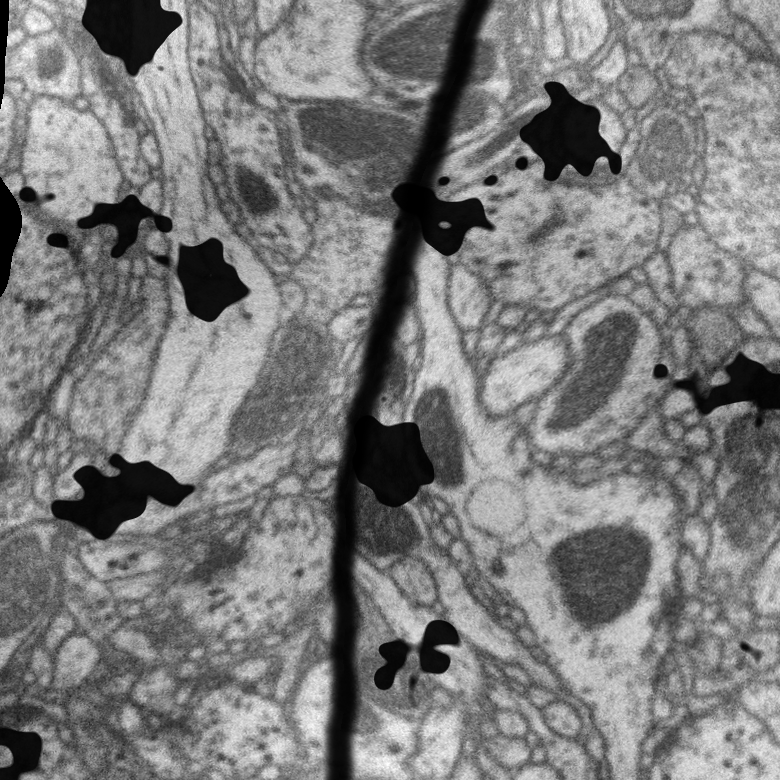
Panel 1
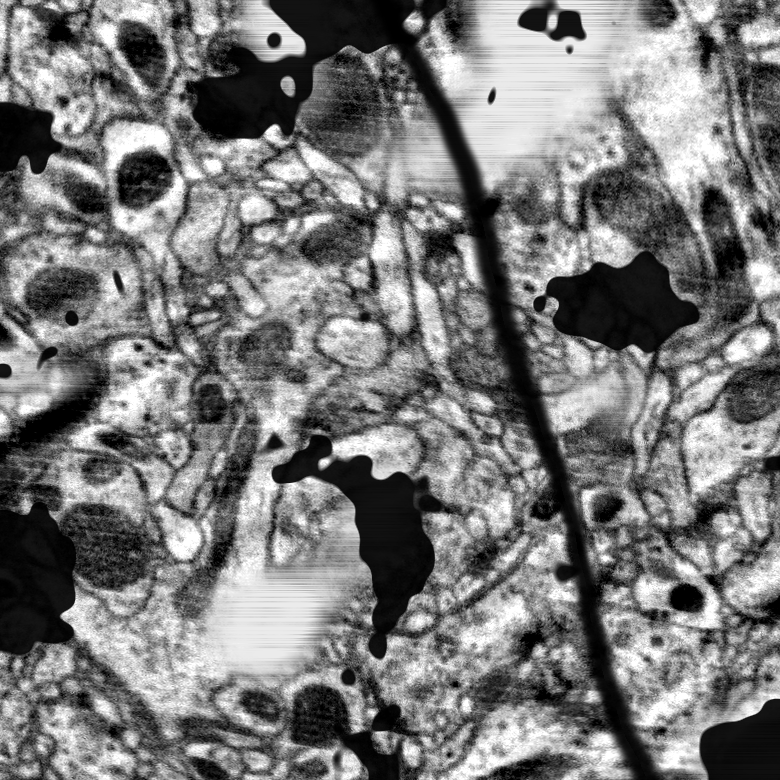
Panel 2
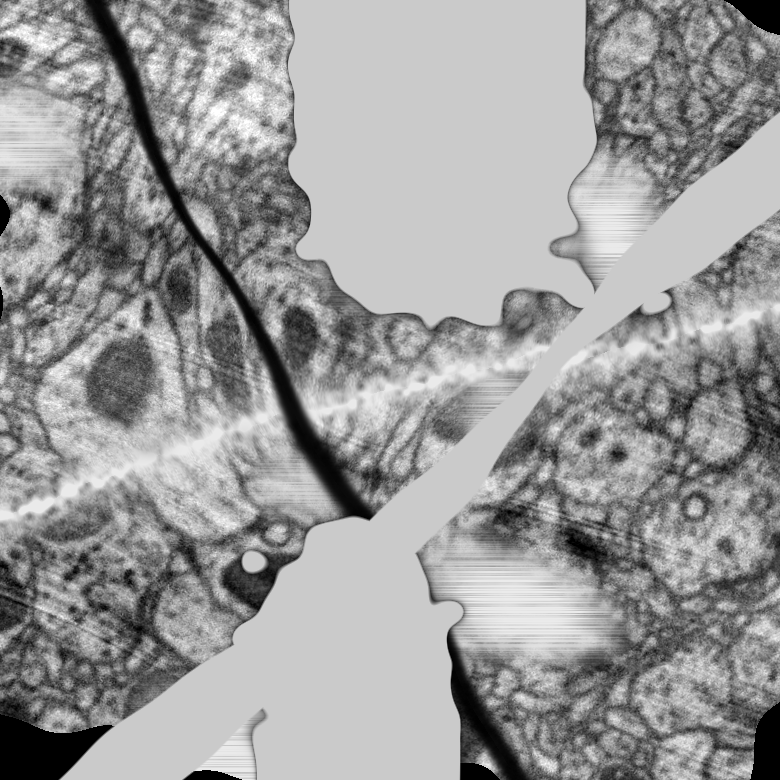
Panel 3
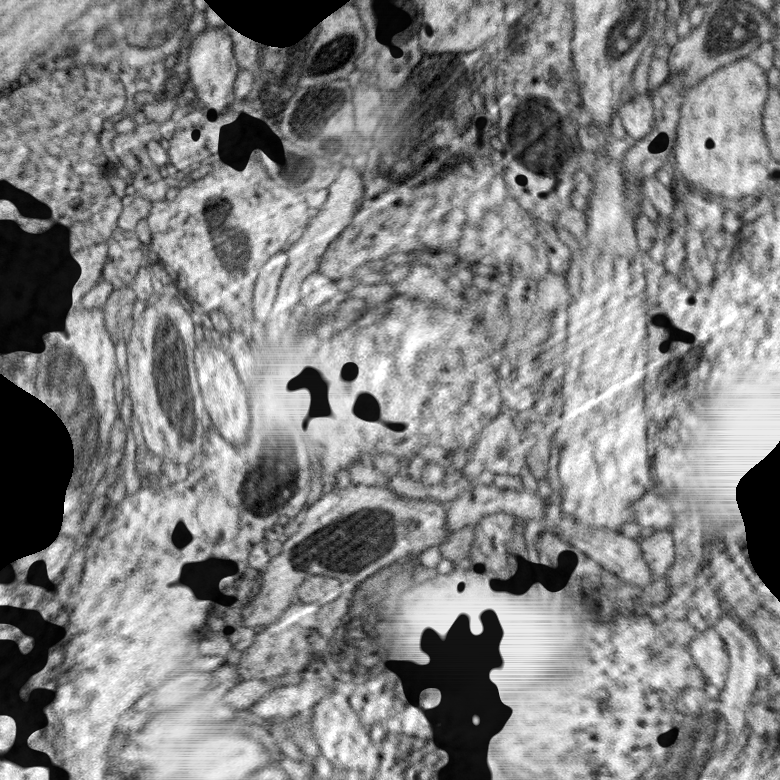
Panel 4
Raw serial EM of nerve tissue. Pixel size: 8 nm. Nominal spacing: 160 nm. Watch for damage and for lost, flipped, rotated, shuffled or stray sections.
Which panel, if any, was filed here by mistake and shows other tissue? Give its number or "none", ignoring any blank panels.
2

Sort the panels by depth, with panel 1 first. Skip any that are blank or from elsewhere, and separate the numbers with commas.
1, 4, 3

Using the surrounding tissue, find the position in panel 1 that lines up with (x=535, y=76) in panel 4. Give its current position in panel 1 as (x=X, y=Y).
(x=225, y=129)

